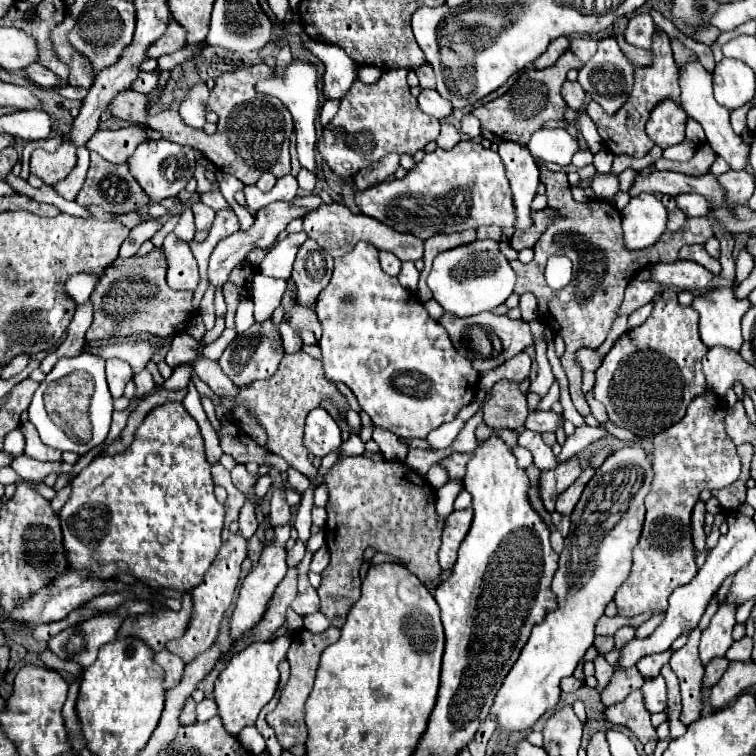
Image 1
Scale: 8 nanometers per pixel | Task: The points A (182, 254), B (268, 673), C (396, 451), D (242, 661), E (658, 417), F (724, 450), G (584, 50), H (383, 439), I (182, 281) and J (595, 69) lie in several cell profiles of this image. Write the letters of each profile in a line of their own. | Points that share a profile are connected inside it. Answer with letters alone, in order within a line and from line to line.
A I
B D
C H
E
F
G
J

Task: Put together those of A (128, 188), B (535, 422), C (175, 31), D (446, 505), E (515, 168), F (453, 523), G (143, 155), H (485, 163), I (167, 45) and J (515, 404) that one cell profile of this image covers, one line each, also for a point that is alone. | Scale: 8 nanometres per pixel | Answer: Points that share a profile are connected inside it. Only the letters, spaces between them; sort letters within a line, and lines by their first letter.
A
B
C I
D
E
F
G
H
J

